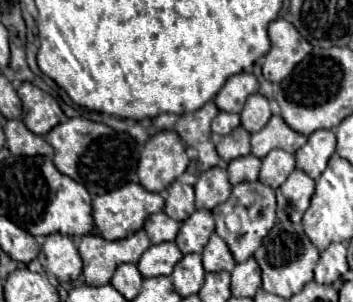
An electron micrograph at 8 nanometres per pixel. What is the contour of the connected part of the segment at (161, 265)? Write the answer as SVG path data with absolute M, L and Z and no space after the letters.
M162 242L156 246L150 246L140 262L138 262L138 270L144 278L150 276L170 276L174 266L182 260L182 252L176 248L174 242Z

